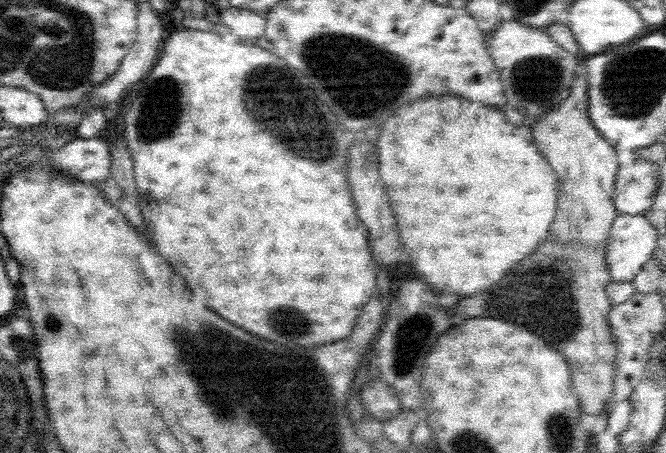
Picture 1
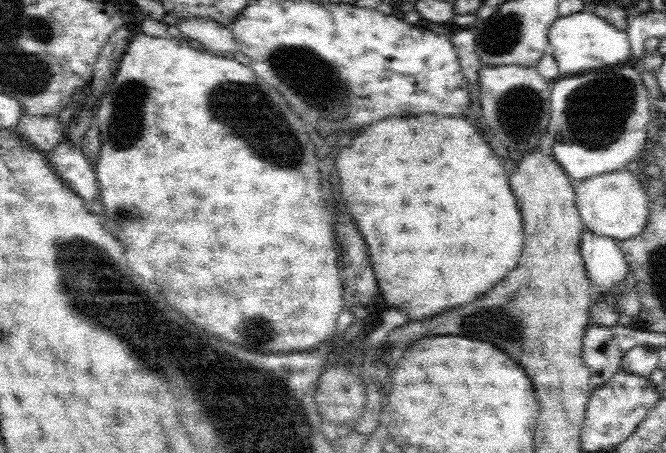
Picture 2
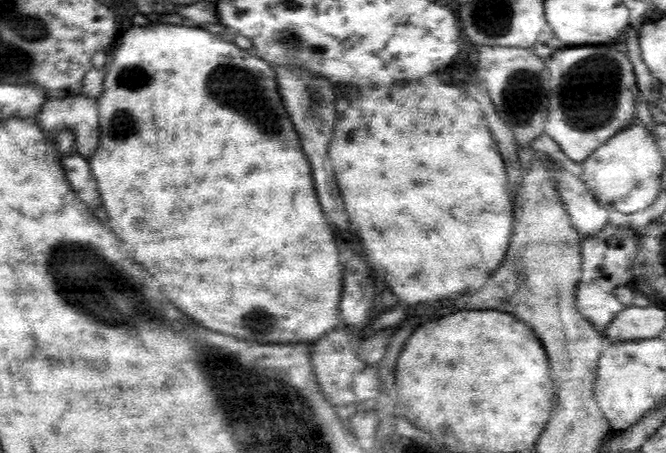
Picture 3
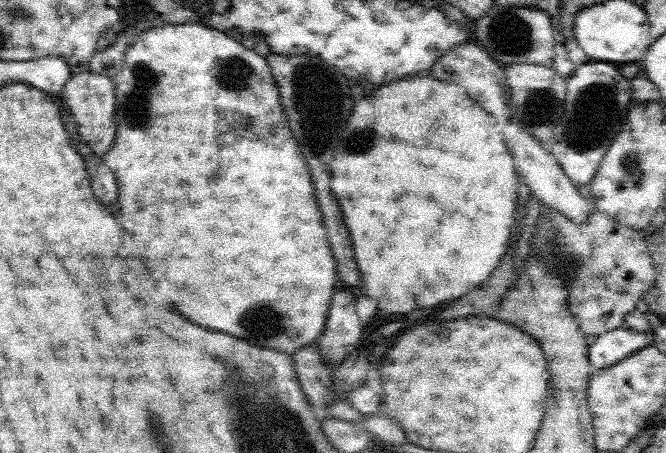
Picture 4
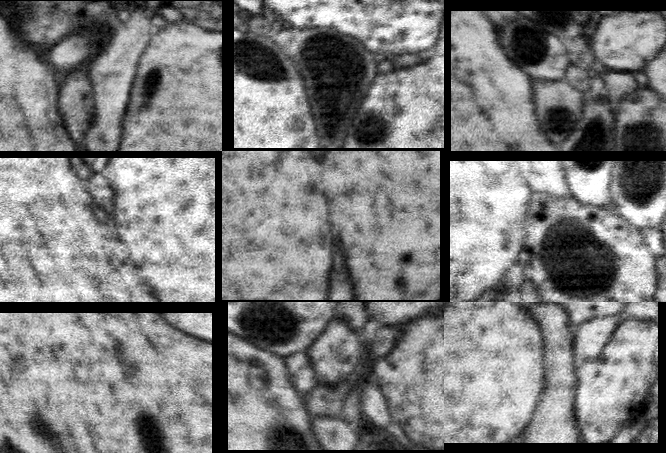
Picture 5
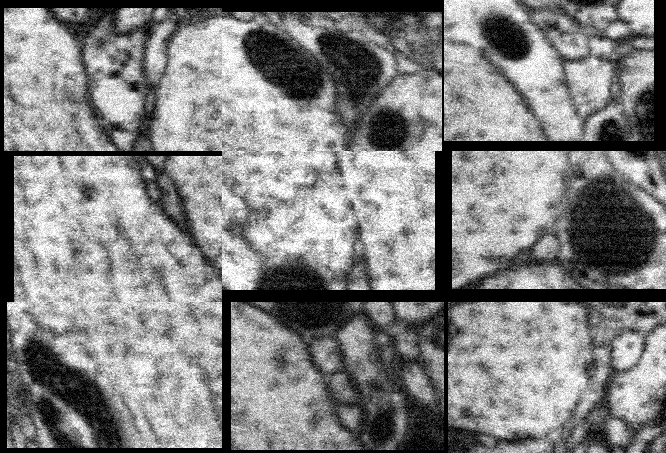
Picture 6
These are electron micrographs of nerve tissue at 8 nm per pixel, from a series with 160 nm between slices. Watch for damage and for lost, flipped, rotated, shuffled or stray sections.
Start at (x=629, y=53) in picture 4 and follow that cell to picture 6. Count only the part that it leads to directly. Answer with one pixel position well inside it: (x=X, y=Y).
(x=648, y=6)

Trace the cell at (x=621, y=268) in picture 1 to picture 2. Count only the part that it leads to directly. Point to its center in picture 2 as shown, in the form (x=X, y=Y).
(x=602, y=259)

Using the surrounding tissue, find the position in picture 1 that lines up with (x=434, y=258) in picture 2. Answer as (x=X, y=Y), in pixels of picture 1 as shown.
(x=462, y=233)

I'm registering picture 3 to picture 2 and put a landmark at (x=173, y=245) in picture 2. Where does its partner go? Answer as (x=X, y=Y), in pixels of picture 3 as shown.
(x=169, y=247)

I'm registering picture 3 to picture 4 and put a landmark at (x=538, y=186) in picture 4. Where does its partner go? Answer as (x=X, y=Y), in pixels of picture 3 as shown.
(x=539, y=170)

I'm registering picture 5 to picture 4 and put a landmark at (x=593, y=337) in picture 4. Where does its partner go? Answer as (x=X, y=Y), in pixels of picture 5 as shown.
(x=586, y=325)

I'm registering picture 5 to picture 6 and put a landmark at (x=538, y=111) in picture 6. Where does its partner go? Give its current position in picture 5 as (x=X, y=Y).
(x=519, y=135)

